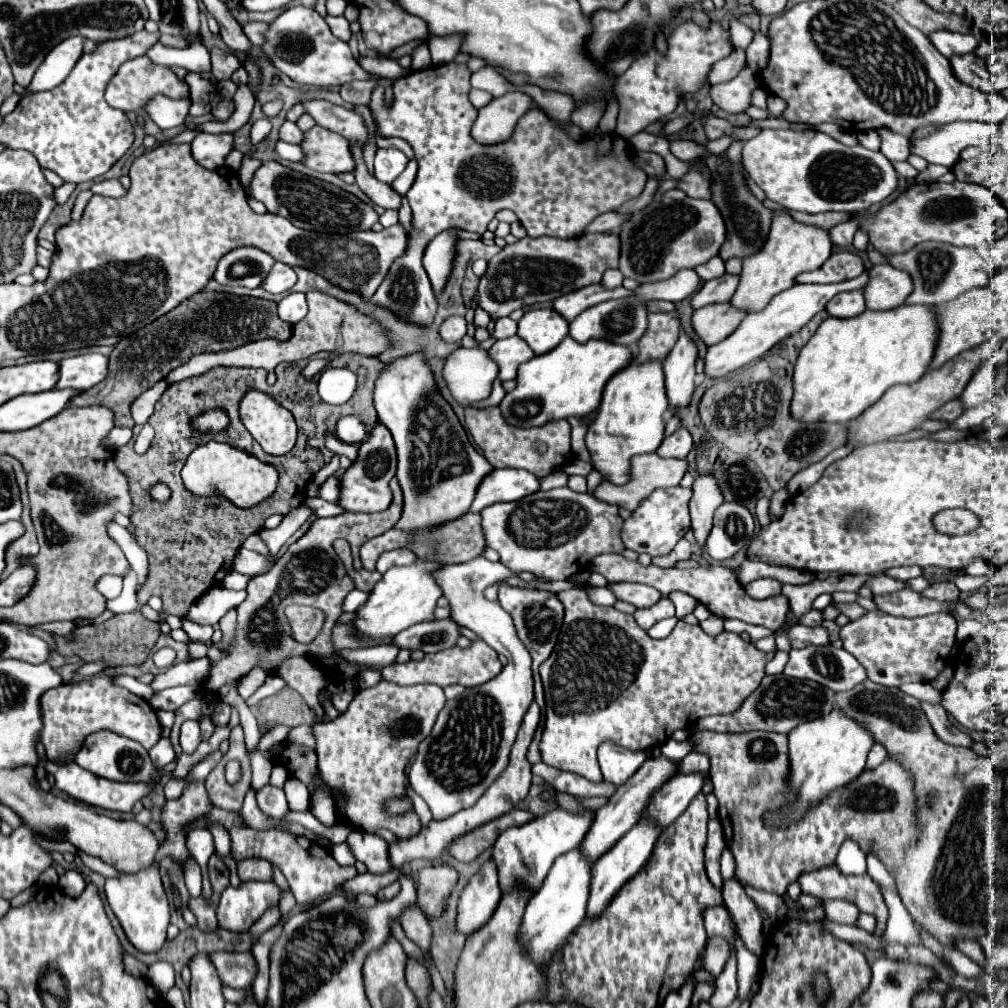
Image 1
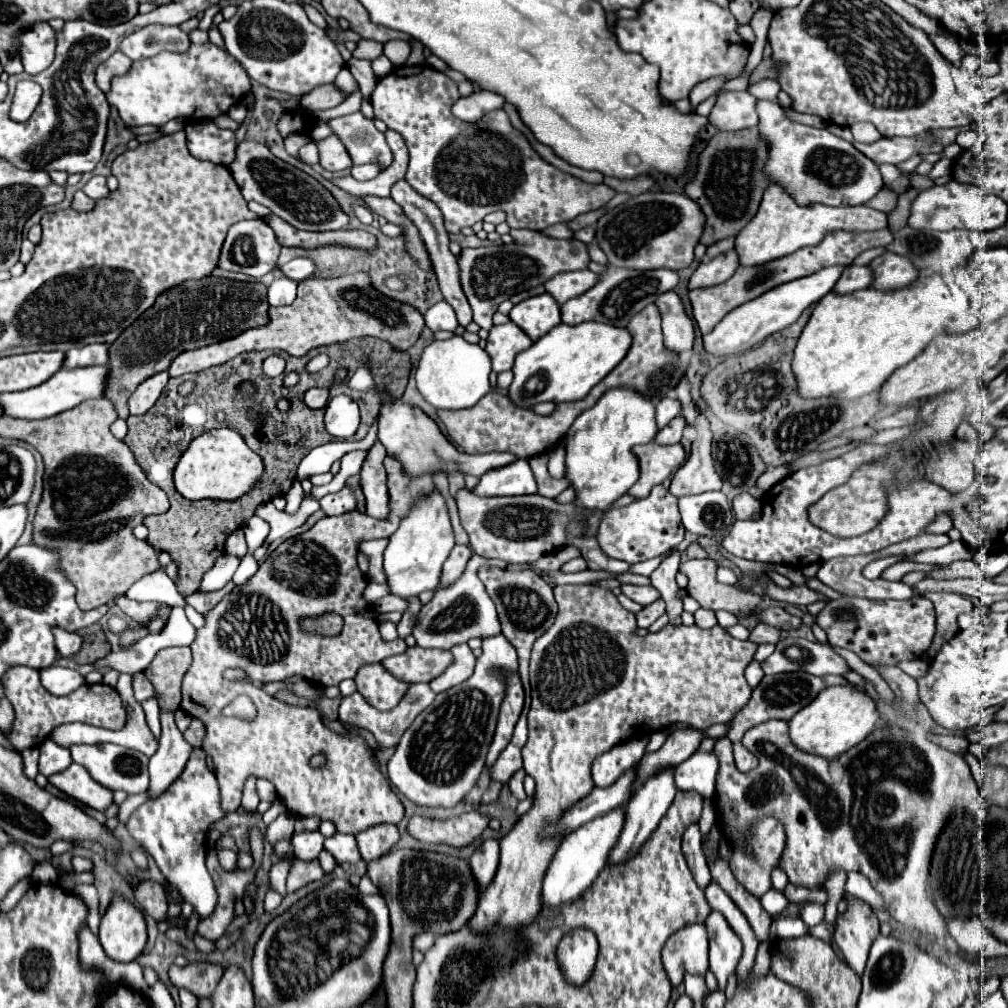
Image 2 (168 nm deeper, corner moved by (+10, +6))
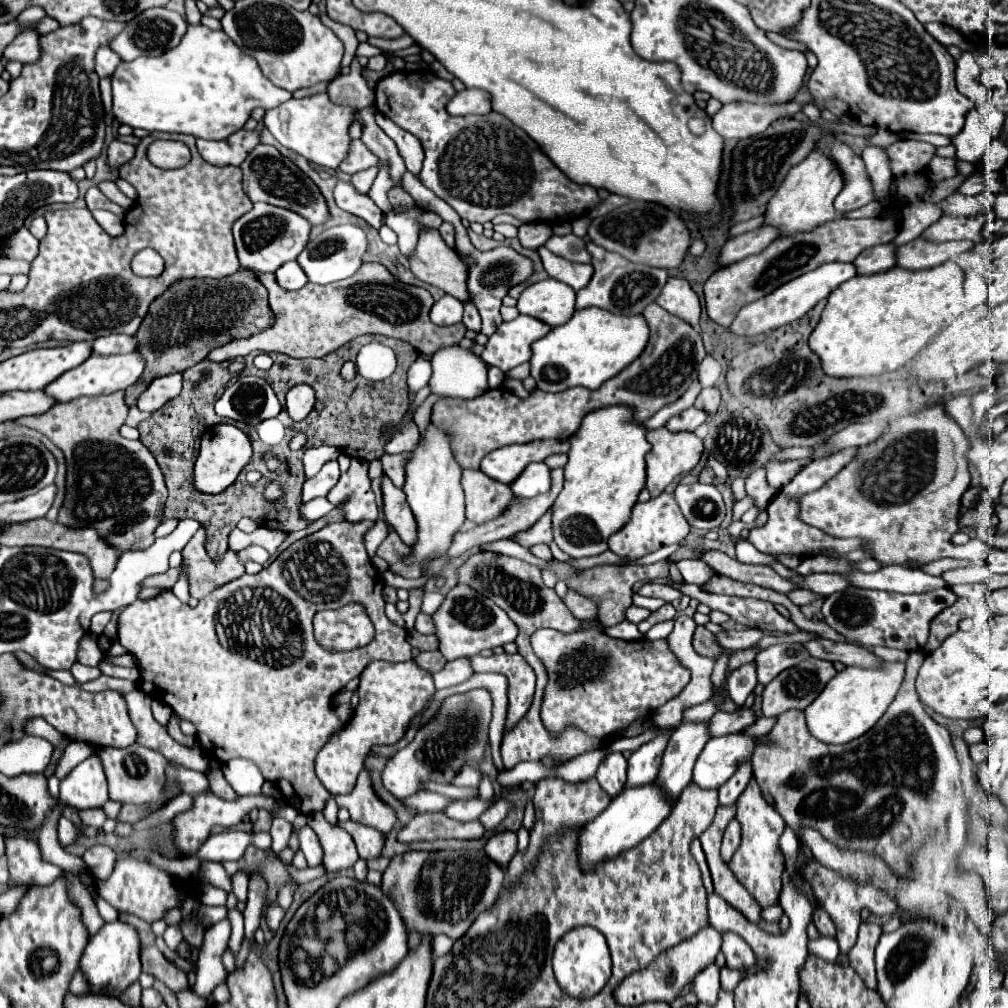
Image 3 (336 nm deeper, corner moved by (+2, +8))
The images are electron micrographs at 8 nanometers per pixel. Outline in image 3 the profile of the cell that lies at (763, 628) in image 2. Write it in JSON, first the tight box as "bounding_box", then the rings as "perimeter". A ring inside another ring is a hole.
{"bounding_box":[715,628,765,650],"perimeter":[[[747,628],[747,630],[723,630],[723,632],[717,632],[715,634],[715,642],[725,648],[725,650],[745,650],[749,646],[753,646],[755,642],[759,642],[765,634],[761,630],[753,630],[753,628]]]}

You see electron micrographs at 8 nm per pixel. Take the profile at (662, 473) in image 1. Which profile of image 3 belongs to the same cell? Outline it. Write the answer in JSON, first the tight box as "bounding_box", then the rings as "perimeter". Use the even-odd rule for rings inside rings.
{"bounding_box":[647,426,703,498],"perimeter":[[[665,426],[647,432],[651,450],[647,452],[647,490],[651,498],[657,498],[675,478],[693,470],[703,456],[703,440],[693,432],[669,432]]]}

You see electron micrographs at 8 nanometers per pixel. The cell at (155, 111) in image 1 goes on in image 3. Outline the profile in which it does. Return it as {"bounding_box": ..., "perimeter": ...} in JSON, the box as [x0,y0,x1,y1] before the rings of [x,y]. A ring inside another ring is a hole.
{"bounding_box":[111,24,291,140],"perimeter":[[[187,24],[179,46],[161,56],[141,56],[133,62],[123,62],[111,76],[113,80],[113,116],[119,124],[143,128],[147,132],[191,134],[203,140],[225,140],[241,130],[255,108],[277,108],[291,98],[289,92],[275,86],[263,76],[257,60],[245,54],[223,30],[209,30],[203,24]]]}

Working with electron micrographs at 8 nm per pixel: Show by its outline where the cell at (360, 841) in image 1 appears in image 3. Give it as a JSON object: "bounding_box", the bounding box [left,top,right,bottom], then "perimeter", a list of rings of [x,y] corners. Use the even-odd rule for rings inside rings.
{"bounding_box":[307,812,357,872],"perimeter":[[[313,812],[307,816],[307,824],[315,830],[319,844],[323,848],[323,868],[325,872],[337,872],[351,868],[357,862],[357,852],[355,852],[355,842],[347,832],[341,828],[335,828],[329,824],[321,812]]]}

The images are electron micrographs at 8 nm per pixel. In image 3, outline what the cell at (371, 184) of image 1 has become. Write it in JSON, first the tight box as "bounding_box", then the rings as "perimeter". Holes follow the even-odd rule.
{"bounding_box":[409,230,471,302],"perimeter":[[[423,230],[421,232],[419,242],[417,242],[417,250],[415,250],[415,254],[411,256],[409,262],[411,262],[411,272],[421,282],[437,286],[437,288],[441,288],[449,296],[455,296],[461,302],[471,300],[469,290],[467,290],[467,266],[453,248],[447,248],[447,244],[443,242],[443,238],[441,238],[441,234],[437,230]]]}

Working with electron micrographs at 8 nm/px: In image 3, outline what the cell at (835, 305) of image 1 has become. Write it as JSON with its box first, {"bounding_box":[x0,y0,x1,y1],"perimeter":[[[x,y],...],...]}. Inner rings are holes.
{"bounding_box":[855,242,897,274],"perimeter":[[[893,242],[879,244],[875,248],[867,248],[867,252],[863,252],[859,258],[855,258],[857,272],[859,274],[877,274],[877,272],[885,272],[885,270],[893,268],[897,264],[895,252],[897,252],[897,246]]]}

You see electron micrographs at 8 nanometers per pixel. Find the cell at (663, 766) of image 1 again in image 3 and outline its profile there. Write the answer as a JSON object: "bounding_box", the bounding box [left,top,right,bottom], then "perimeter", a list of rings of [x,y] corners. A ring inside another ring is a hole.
{"bounding_box":[709,708,757,736],"perimeter":[[[741,708],[735,712],[717,712],[709,724],[711,724],[711,736],[725,736],[745,730],[747,726],[755,724],[757,716],[753,708]]]}

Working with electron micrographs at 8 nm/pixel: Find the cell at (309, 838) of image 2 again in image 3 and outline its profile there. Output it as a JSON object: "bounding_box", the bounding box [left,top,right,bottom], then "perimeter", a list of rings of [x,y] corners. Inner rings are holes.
{"bounding_box":[297,826,321,868],"perimeter":[[[303,826],[297,832],[297,838],[299,838],[299,850],[305,854],[307,864],[311,868],[319,866],[319,862],[321,862],[321,848],[319,848],[319,842],[317,842],[317,836],[313,834],[313,830],[309,826]]]}

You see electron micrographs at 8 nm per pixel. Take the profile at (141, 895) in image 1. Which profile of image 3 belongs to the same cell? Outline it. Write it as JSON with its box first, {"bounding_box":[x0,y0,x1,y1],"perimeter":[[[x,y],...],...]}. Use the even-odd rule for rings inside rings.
{"bounding_box":[79,922,141,996],"perimeter":[[[109,922],[105,924],[83,950],[79,970],[83,972],[91,994],[107,994],[119,996],[127,986],[131,986],[141,974],[139,960],[139,936],[137,930],[125,922]]]}

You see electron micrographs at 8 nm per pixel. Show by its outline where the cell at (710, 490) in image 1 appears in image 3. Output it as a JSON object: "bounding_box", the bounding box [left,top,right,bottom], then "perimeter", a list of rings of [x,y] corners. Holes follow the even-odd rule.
{"bounding_box":[695,388,721,414],"perimeter":[[[703,388],[695,400],[695,406],[707,410],[709,414],[715,414],[719,408],[719,402],[721,402],[721,396],[717,388]]]}

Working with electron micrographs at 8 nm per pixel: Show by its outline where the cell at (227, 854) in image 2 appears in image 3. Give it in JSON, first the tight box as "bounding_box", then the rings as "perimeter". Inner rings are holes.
{"bounding_box":[231,872,249,902],"perimeter":[[[237,872],[231,880],[233,880],[233,894],[237,896],[237,900],[239,902],[247,902],[247,882],[249,882],[247,874],[245,872]]]}

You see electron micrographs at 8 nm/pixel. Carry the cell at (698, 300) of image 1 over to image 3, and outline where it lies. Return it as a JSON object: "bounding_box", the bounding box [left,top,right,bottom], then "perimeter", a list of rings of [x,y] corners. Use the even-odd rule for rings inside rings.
{"bounding_box":[719,224,779,266],"perimeter":[[[763,224],[763,226],[759,226],[759,228],[751,230],[751,232],[739,234],[739,236],[725,242],[725,246],[721,250],[721,256],[719,256],[719,264],[727,266],[727,264],[739,262],[739,260],[743,260],[743,258],[747,258],[751,254],[759,254],[777,236],[779,236],[779,228],[769,226],[769,224]]]}

